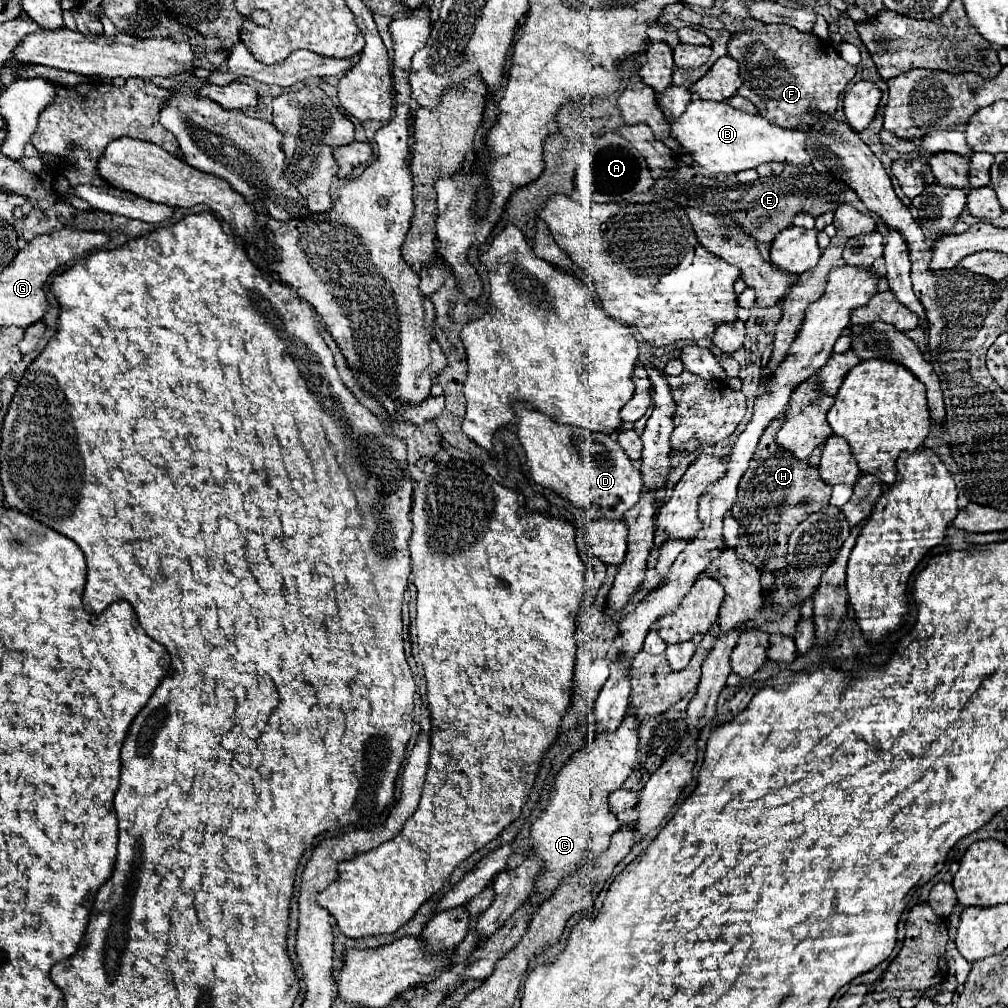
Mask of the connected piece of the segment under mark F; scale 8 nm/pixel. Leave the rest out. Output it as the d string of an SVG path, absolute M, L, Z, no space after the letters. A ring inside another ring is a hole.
M766 24L762 28L740 30L730 38L728 54L740 62L742 86L738 94L756 104L760 116L782 128L820 128L824 118L818 118L814 110L832 116L838 108L842 90L856 74L856 66L844 62L830 42L814 34L798 32L788 24Z

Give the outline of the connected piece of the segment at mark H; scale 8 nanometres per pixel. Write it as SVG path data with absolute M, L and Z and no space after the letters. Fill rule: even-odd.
M780 418L772 420L772 424L768 424L764 434L760 436L758 448L750 460L750 468L744 472L738 484L738 496L734 500L734 506L730 508L732 516L740 526L736 546L738 556L744 562L754 564L760 572L770 574L784 570L788 566L786 546L790 534L804 520L804 516L824 510L832 494L832 488L824 484L824 480L820 478L818 466L812 466L808 460L798 460L796 456L778 446L776 432L780 426ZM806 502L808 508L802 508L800 504Z

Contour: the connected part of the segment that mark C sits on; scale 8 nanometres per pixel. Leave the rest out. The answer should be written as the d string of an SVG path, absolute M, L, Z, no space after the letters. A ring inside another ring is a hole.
M626 710L624 720L622 720L622 724L618 726L616 732L598 734L594 744L586 746L582 752L572 756L568 760L568 764L560 770L560 774L554 782L552 798L546 804L544 812L538 816L538 820L532 824L532 834L530 834L530 840L532 840L530 856L540 856L540 860L544 860L544 874L538 876L536 886L534 886L534 894L540 894L542 902L552 896L552 890L558 888L562 878L570 876L578 868L578 864L588 863L596 856L600 856L604 852L604 848L608 848L610 836L620 828L616 814L608 806L608 796L610 796L610 792L622 788L624 780L634 770L636 752L638 752L638 744L640 744L640 732L638 730L640 730L640 722L636 720L636 714Z

